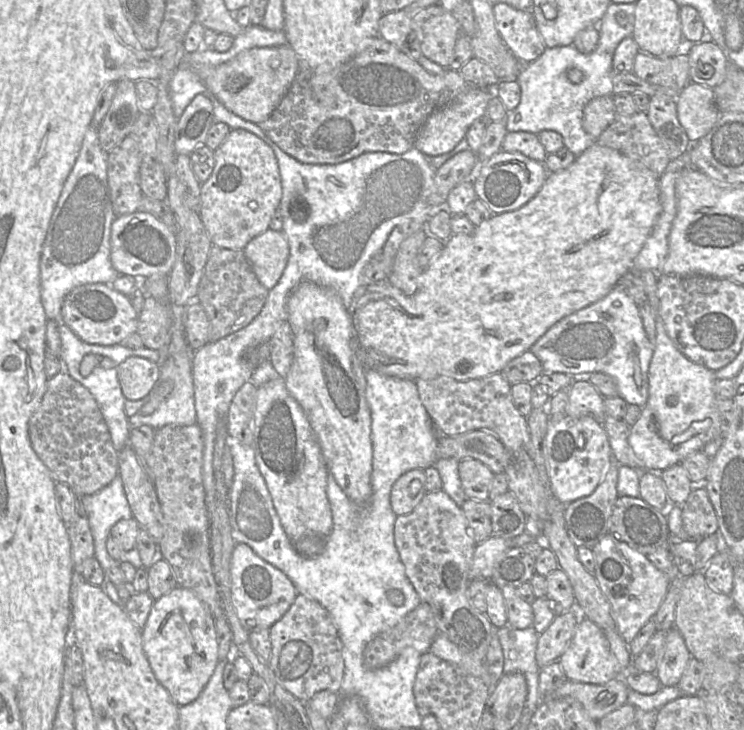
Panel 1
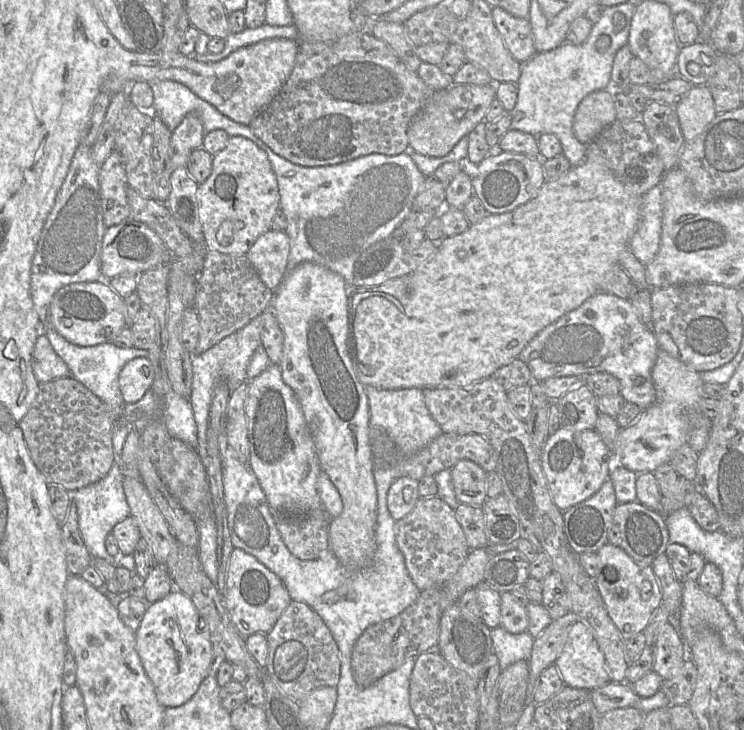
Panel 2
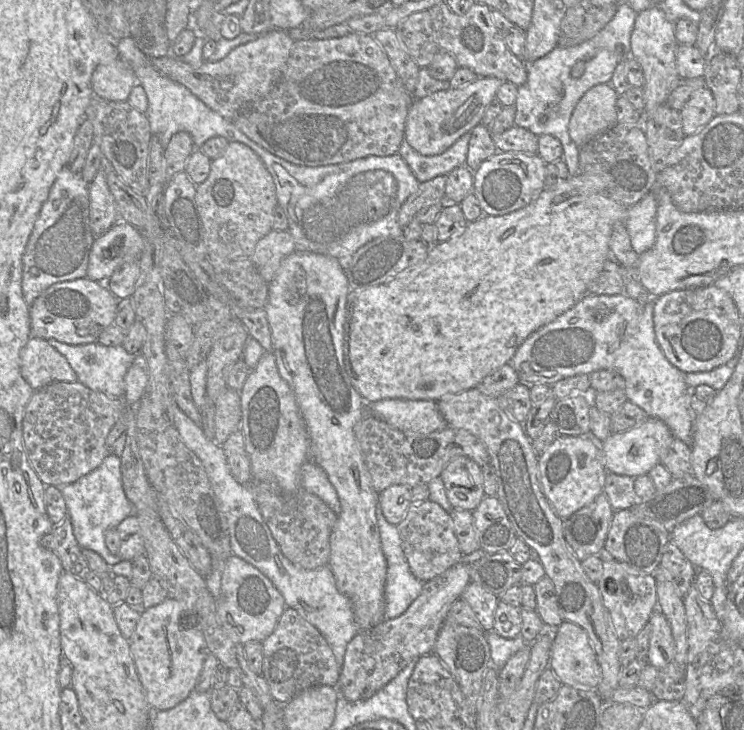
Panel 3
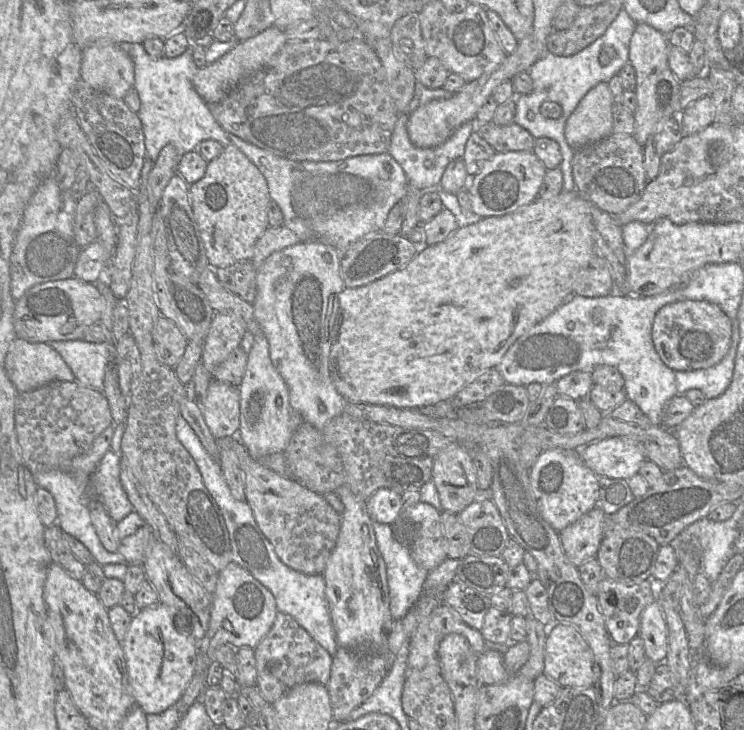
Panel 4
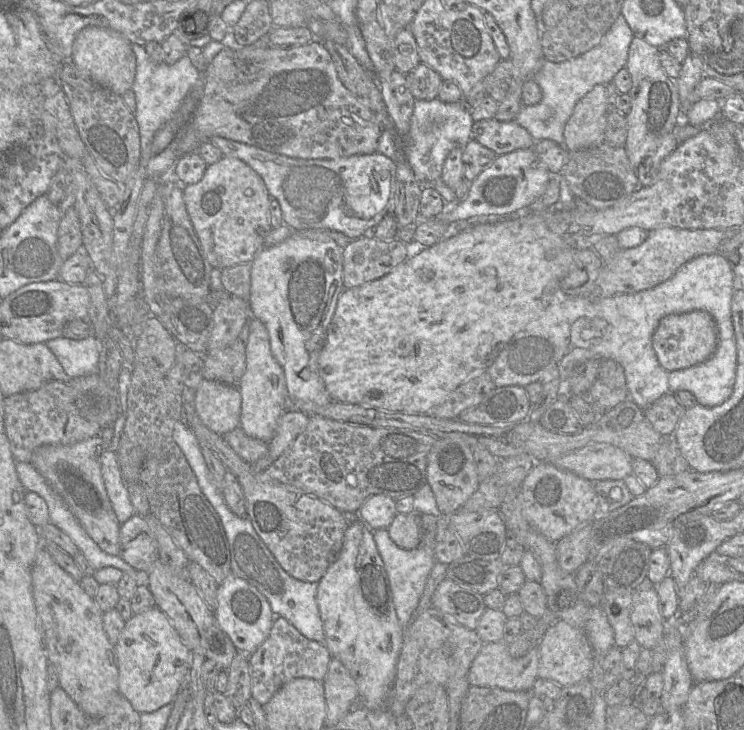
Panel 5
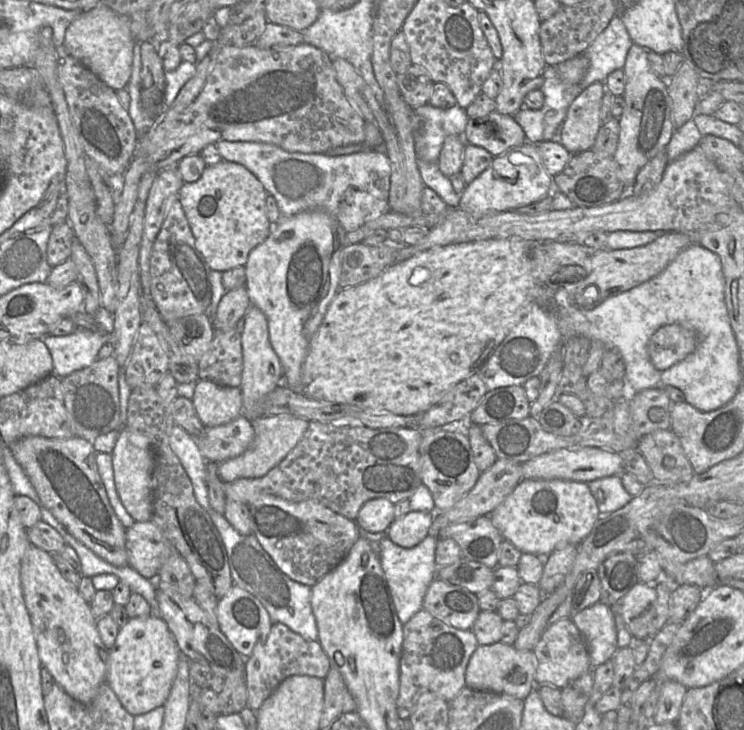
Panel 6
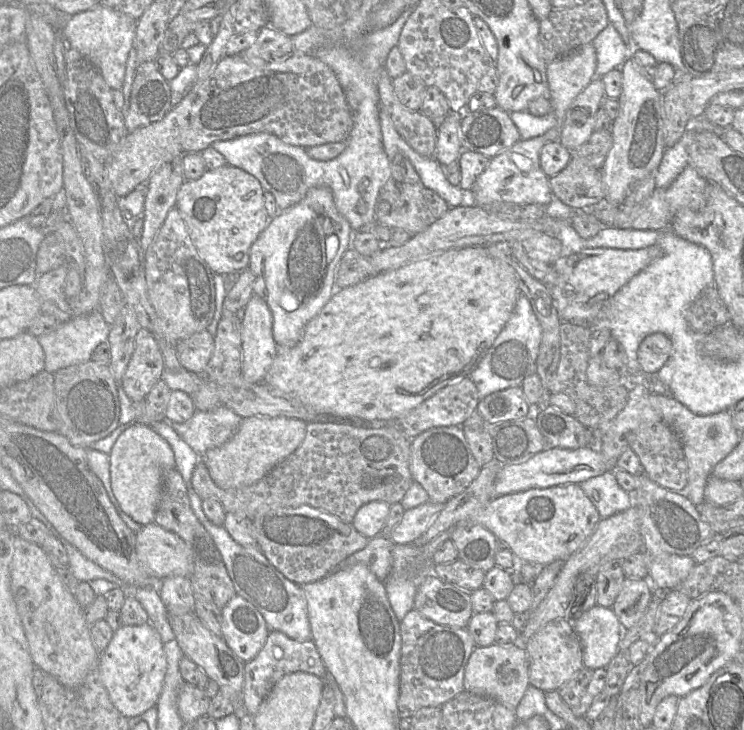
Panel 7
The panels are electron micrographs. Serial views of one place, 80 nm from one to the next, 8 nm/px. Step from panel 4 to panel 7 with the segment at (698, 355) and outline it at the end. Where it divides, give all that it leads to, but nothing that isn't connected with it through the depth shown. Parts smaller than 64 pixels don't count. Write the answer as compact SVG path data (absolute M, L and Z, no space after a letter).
M663 333L647 336L640 344L637 359L642 372L647 376L655 376L665 365L672 353L672 342Z

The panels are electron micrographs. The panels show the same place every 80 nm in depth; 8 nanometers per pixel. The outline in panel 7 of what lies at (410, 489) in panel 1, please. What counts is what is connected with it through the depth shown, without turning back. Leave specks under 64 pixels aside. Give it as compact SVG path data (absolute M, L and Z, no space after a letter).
M384 501L366 503L357 510L351 524L368 539L382 535L381 532L389 515L390 506Z

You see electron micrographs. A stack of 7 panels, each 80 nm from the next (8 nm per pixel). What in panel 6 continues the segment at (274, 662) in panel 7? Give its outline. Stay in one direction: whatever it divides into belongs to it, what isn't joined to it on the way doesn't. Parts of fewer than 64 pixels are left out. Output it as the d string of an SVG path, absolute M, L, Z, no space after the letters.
M274 623L266 640L258 643L251 656L245 658L246 706L257 711L273 690L289 676L309 675L325 679L329 669L330 660L318 640L305 640L286 625Z

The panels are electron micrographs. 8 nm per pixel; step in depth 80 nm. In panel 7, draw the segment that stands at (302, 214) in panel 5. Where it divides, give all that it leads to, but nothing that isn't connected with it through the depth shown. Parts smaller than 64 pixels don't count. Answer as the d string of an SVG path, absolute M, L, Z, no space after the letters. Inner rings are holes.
M404 12L390 26L370 30L357 40L312 52L335 73L353 113L353 127L346 140L347 146L340 155L327 161L315 160L309 157L305 148L289 145L266 132L217 141L211 146L225 157L229 165L253 175L264 191L274 196L279 211L301 201L312 187L328 187L338 212L349 222L351 229L358 232L363 226L375 220L375 206L380 189L391 176L390 160L382 144L377 78L384 69L391 49L397 45L410 12ZM363 179L369 181L369 186L361 193L358 185Z

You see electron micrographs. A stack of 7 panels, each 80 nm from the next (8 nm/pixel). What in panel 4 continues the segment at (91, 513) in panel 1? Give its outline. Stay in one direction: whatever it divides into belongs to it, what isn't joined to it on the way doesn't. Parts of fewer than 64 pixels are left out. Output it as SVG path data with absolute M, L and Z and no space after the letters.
M109 449L87 480L79 480L79 476L63 471L33 474L37 486L49 491L54 498L57 510L57 521L55 524L82 543L92 554L94 561L101 566L107 564L127 564L123 556L119 553L108 552L103 547L90 519L90 511L96 505L103 506L115 523L120 522L124 517L134 511L121 484L120 470L120 453L115 453Z

